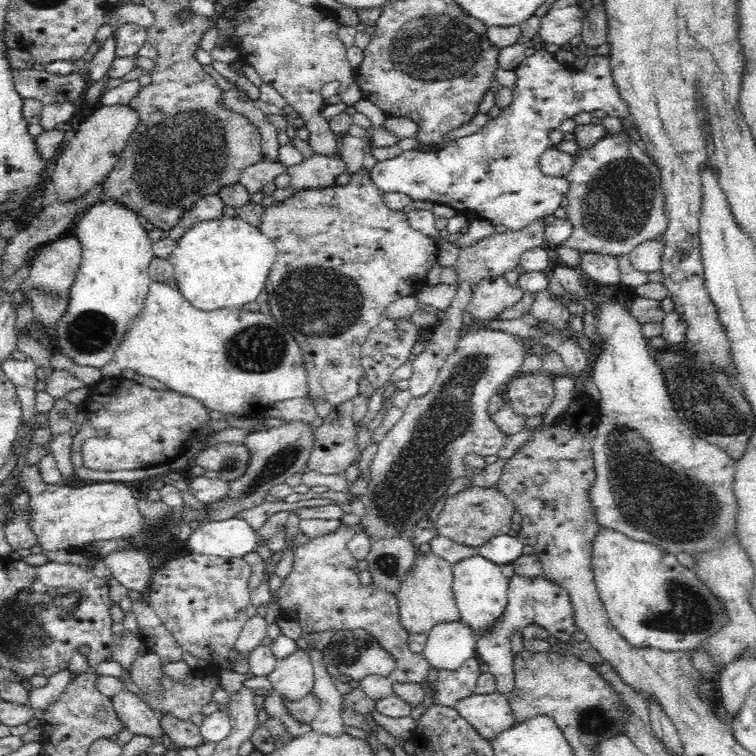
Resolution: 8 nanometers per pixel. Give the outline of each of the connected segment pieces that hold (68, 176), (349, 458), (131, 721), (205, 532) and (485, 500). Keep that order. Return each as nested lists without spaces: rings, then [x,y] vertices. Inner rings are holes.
[[[130,105],[100,106],[80,124],[76,136],[62,145],[62,150],[52,164],[51,182],[58,202],[81,199],[87,190],[102,183],[107,174],[119,162],[130,135],[140,122],[138,111]]]
[[[352,403],[334,405],[325,420],[316,430],[313,450],[305,468],[322,474],[342,474],[360,456]]]
[[[120,690],[110,697],[114,711],[124,726],[135,735],[167,740],[168,733],[160,725],[160,716],[140,697],[128,690]]]
[[[240,518],[197,524],[185,543],[185,550],[204,556],[243,558],[255,550],[257,532]]]
[[[467,487],[446,500],[435,526],[440,535],[454,542],[481,547],[494,536],[501,536],[510,530],[510,519],[514,513],[514,503],[497,488]]]

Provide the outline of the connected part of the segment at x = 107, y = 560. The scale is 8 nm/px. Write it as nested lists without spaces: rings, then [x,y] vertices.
[[[136,547],[118,548],[102,557],[103,562],[127,590],[144,592],[149,587],[152,566],[148,555]]]

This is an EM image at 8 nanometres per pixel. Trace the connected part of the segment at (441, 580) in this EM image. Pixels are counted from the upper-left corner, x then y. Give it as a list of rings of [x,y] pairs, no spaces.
[[[418,552],[413,567],[402,578],[401,585],[395,592],[400,622],[409,634],[429,634],[436,623],[460,620],[453,591],[453,578],[452,563],[434,553]]]

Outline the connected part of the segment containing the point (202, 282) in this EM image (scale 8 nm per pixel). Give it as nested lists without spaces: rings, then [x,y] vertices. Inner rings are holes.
[[[221,216],[217,219],[206,219],[194,223],[177,240],[176,248],[169,256],[173,265],[173,274],[177,282],[177,289],[186,300],[198,310],[240,309],[248,302],[254,302],[264,288],[270,267],[277,255],[277,246],[268,235],[262,234],[259,227],[255,227],[244,219]]]

